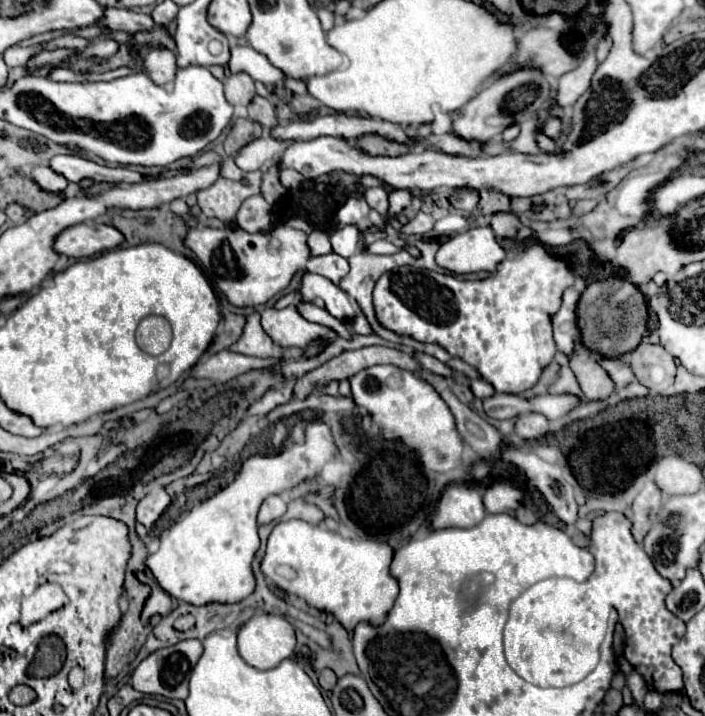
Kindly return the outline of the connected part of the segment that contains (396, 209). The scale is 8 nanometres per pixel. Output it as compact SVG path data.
M394 190L388 194L388 198L390 198L390 216L394 216L394 214L400 214L402 208L410 204L412 196L408 190Z

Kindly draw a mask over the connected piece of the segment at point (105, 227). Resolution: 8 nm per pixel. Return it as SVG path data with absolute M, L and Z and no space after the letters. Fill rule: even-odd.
M82 222L66 228L54 242L54 250L72 258L88 258L104 250L118 248L124 234L106 222Z

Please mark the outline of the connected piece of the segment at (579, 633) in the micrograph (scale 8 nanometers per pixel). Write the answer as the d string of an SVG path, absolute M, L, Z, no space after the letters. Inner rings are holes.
M608 512L608 514L600 516L600 518L596 518L596 520L594 520L592 534L590 534L590 552L592 552L594 558L596 558L596 570L594 570L588 580L582 582L582 584L578 584L578 582L568 580L568 578L548 578L548 580L542 580L542 582L536 582L534 586L530 586L524 594L520 594L520 596L510 604L510 618L508 618L508 624L506 624L506 628L504 628L504 652L506 652L506 660L508 660L510 668L512 668L518 676L522 676L526 682L530 682L530 684L534 684L534 686L556 686L556 688L562 688L562 686L570 686L570 684L580 682L580 680L582 680L584 676L588 676L588 672L592 672L592 668L598 664L598 658L600 658L598 648L602 648L602 640L612 638L612 654L614 654L613 635L617 622L620 622L622 628L624 628L624 634L626 634L624 658L626 658L630 664L634 664L634 670L640 672L640 676L646 680L648 688L650 688L650 690L656 690L656 692L660 692L660 694L664 694L664 692L678 692L678 690L684 688L682 672L680 672L678 664L674 664L674 660L672 660L672 656L670 656L670 648L684 636L684 622L682 622L680 618L676 618L672 612L668 612L668 608L666 608L666 604L664 604L664 598L666 598L668 592L672 590L672 584L670 584L668 578L664 578L664 576L660 576L660 574L656 572L656 568L654 568L652 560L648 560L648 554L644 552L644 548L642 548L636 540L634 540L634 542L632 542L632 540L634 540L634 536L632 536L632 522L630 522L624 514L620 514L620 512Z

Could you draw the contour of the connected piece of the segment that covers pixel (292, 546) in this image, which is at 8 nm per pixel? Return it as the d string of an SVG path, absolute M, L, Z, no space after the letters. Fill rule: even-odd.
M288 520L272 530L262 572L282 590L304 598L308 606L332 614L350 632L358 622L380 626L386 620L398 596L398 582L390 576L392 554L386 542L342 538L326 526Z

